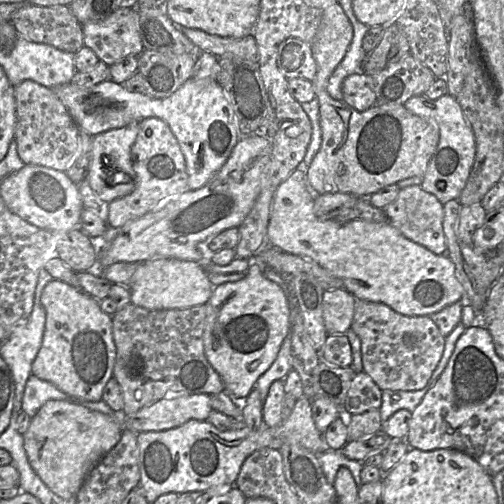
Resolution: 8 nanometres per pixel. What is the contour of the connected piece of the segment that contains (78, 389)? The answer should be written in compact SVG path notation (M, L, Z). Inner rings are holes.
M57 279L47 283L40 301L45 310L45 326L31 374L52 383L71 397L101 400L105 385L113 378L115 364L112 316L102 312L98 300Z

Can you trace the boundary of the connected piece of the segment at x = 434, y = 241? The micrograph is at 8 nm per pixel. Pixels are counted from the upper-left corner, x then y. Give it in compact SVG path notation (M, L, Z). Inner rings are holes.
M418 185L401 188L396 199L385 206L383 211L388 222L404 237L435 254L444 254L446 251L446 239L443 232L444 208L433 194L424 191Z

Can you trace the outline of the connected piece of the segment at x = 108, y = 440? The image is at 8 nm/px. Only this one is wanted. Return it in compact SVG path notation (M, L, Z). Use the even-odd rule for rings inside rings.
M49 400L39 408L33 417L31 417L27 430L22 434L23 446L31 467L39 476L39 478L45 483L45 485L52 492L62 497L63 499L74 499L93 467L119 442L123 429L124 427L120 422L120 414L117 414L117 417L114 417L99 411L90 410L85 406L66 400Z

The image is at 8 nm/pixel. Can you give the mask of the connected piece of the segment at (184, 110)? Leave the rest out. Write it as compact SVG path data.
M111 80L93 87L79 87L71 82L52 89L81 132L90 136L122 128L131 122L155 117L164 121L178 141L184 156L189 189L204 185L219 170L241 138L228 95L217 80L186 80L173 94L153 98L128 92Z

